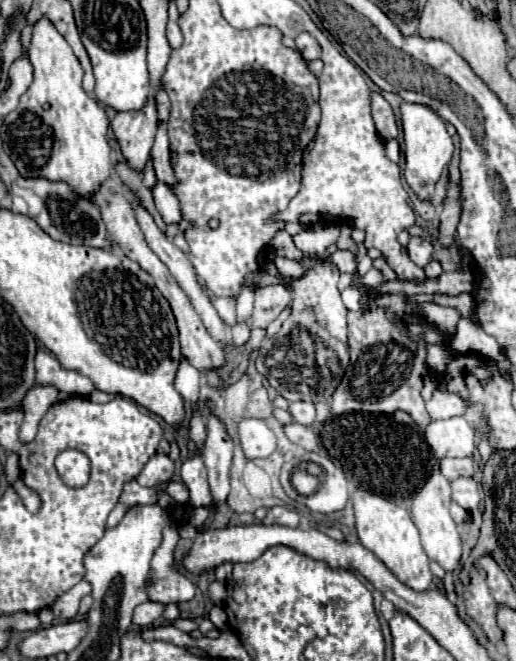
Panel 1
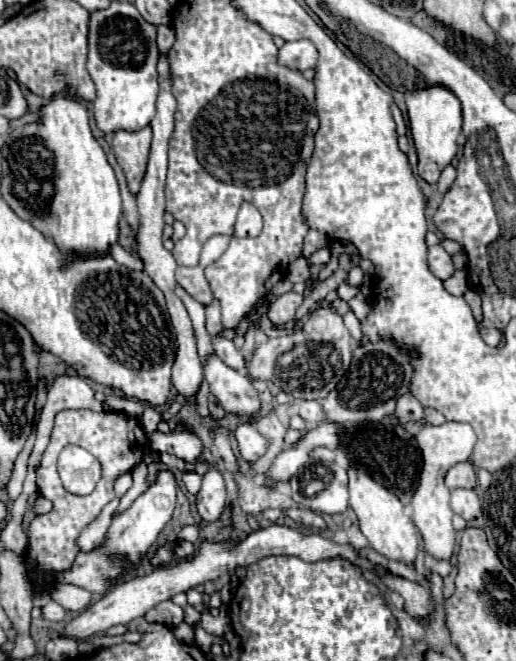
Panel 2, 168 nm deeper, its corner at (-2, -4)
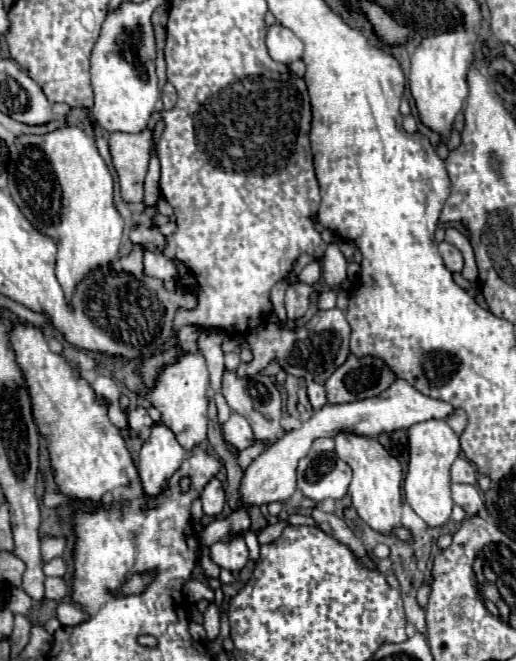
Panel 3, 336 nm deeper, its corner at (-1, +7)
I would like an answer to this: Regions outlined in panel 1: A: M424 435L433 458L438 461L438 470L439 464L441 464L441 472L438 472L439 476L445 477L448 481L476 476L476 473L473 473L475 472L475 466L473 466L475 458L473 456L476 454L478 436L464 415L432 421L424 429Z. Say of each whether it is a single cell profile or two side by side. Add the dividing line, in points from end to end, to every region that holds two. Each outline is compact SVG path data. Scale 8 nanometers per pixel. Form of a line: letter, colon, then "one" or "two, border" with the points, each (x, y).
A: two, border (472, 457), (444, 456), (437, 460)

